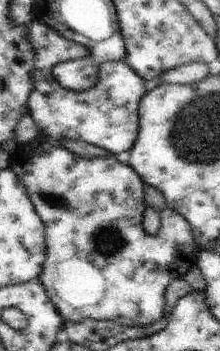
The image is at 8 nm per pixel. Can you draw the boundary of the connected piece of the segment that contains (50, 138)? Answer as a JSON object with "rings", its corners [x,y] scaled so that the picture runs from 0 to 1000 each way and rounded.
{"rings":[[[145,57],[123,80],[123,114],[159,148],[155,191],[141,197],[150,256],[123,282],[123,319],[182,370],[182,390],[209,396],[223,413],[255,419],[282,419],[282,413],[264,413],[264,402],[355,399],[473,422],[509,442],[582,433],[600,413],[609,413],[632,376],[632,293],[677,256],[664,234],[555,168],[459,179],[450,185],[441,231],[400,256],[336,259],[282,248],[236,208],[245,188],[318,171],[368,171],[405,154],[395,134],[314,114],[255,80],[182,57]]]}

